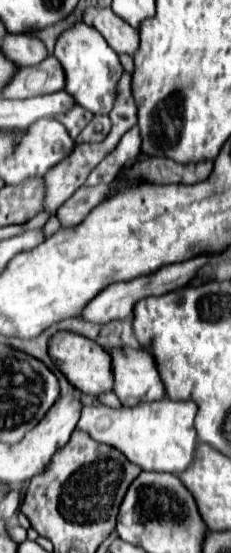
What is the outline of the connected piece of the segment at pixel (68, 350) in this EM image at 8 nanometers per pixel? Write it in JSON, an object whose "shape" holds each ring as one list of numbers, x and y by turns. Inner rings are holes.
{"shape":[[58,332,48,340,48,354,58,366,58,370,68,378,72,386,82,390,88,396,98,396,100,392,112,390,112,372,110,372,110,354,96,342,76,334,76,332]]}

